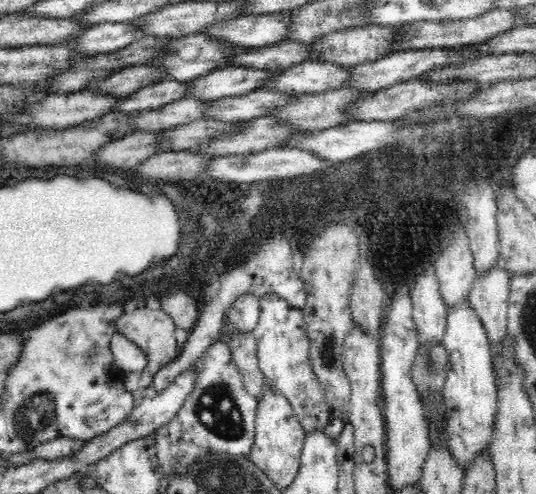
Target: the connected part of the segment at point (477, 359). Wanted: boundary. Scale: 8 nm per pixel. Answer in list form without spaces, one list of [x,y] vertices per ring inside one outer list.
[[[469,300],[461,301],[447,310],[447,324],[442,343],[448,352],[448,378],[443,387],[442,396],[446,406],[448,432],[448,450],[462,469],[471,464],[475,457],[488,448],[493,438],[493,427],[498,407],[495,367],[492,365],[492,348],[486,328],[476,317],[476,310]]]

